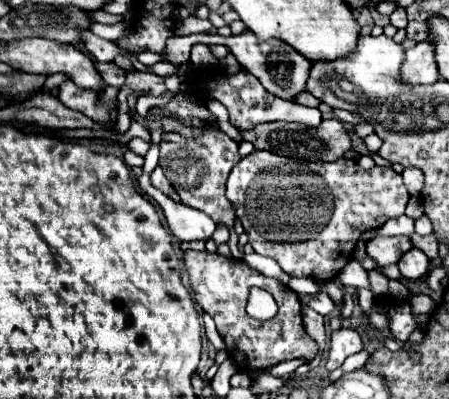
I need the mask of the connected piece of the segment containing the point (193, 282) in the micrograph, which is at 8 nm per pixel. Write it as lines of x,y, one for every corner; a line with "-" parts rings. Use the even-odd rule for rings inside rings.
186,251
184,263
190,275
190,287
194,291
196,303
200,303
200,307
216,321
218,333
226,343
226,351
240,371
264,371
282,361
300,357
306,357
308,361
314,359
318,345
302,325
302,305
298,301
298,295
290,287
252,271
242,259
222,257
218,253
-
250,287
260,287
274,297
274,301
278,303
278,313
274,315
274,319
256,321
246,313

